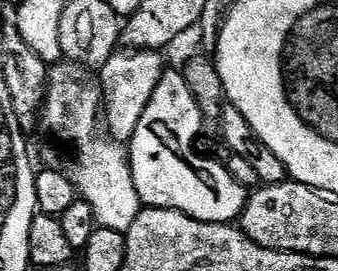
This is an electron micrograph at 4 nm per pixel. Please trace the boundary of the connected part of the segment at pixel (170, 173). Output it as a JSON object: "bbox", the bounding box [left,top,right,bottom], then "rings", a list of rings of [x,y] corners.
{"bbox":[128,70,248,224],"rings":[[[178,70],[163,71],[152,98],[128,141],[132,180],[143,205],[151,208],[175,208],[178,212],[188,214],[205,224],[229,224],[241,217],[248,192],[240,186],[240,182],[236,182],[236,178],[232,178],[225,163],[218,161],[217,164],[194,149],[194,143],[197,142],[202,128],[204,121],[200,106],[188,88],[183,73]]]}

